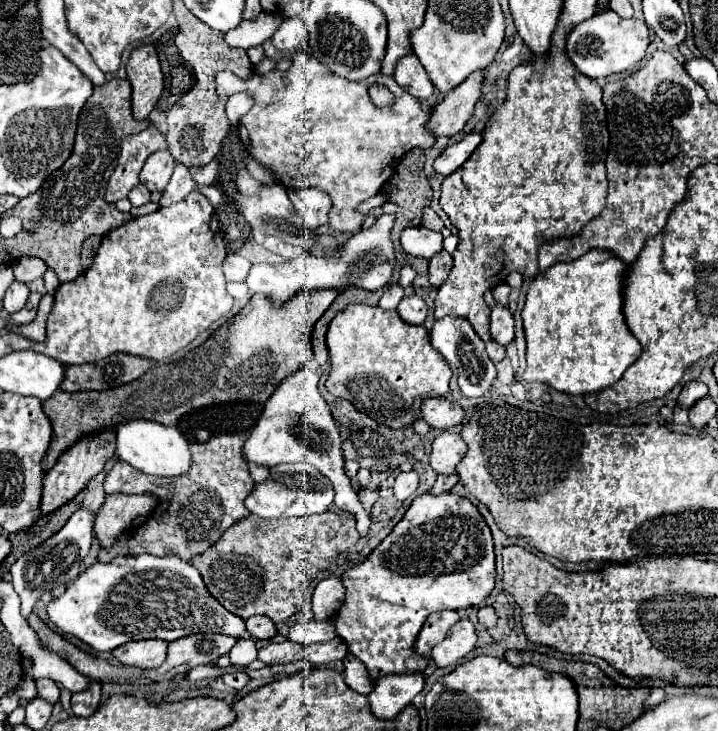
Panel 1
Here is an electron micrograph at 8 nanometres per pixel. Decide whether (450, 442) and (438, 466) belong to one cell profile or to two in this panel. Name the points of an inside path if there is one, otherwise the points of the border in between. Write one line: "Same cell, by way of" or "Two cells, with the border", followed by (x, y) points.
Same cell, by way of (445, 456)

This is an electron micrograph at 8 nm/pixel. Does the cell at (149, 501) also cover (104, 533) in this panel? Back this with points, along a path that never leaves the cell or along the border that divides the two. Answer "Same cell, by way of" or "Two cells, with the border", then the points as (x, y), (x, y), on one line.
Same cell, by way of (125, 514)

